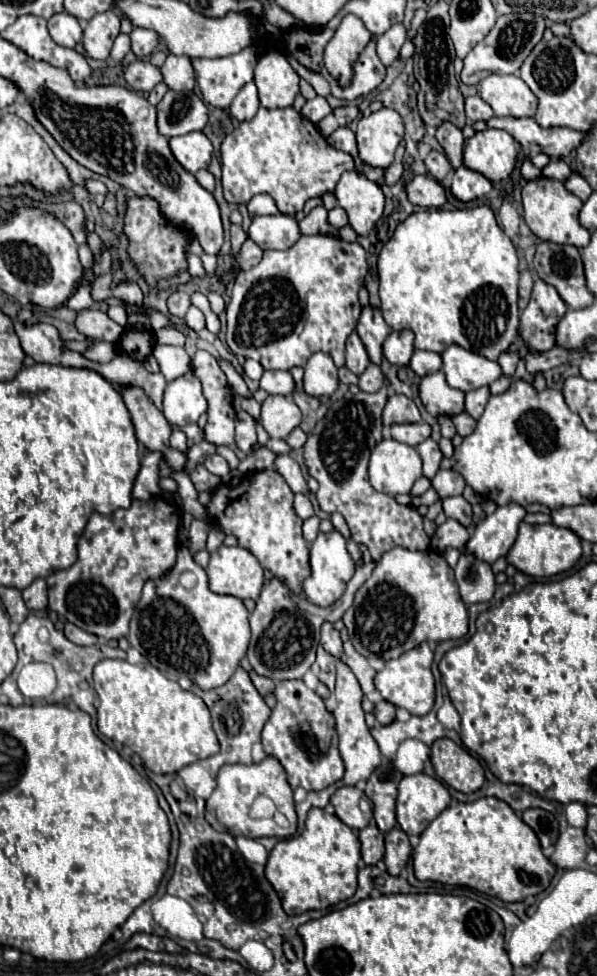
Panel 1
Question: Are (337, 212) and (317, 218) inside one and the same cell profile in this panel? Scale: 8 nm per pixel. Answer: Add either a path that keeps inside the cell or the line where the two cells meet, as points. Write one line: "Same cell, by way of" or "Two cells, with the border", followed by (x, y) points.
Two cells, with the border (328, 211), (328, 223), (330, 223), (330, 225), (333, 225), (334, 227), (336, 227), (336, 229), (339, 230)

